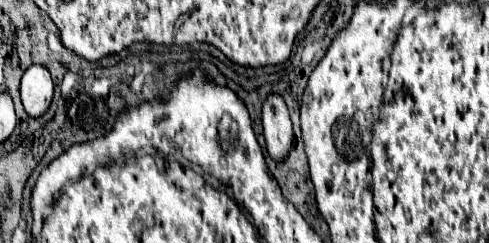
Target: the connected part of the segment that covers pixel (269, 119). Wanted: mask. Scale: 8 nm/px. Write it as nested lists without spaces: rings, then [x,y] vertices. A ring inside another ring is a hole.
[[[268,94],[262,106],[262,128],[268,152],[274,160],[282,160],[292,144],[292,122],[286,102],[280,94]]]

